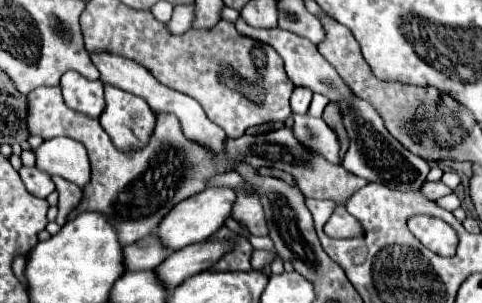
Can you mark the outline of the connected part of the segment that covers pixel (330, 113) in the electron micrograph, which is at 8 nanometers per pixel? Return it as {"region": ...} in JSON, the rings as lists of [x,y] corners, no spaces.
{"region":[[[328,103],[328,107],[324,109],[322,119],[328,123],[328,127],[336,133],[336,137],[340,141],[340,159],[342,159],[346,149],[348,149],[348,137],[346,137],[346,131],[344,131],[344,125],[342,125],[342,115],[340,115],[336,103]]]}

